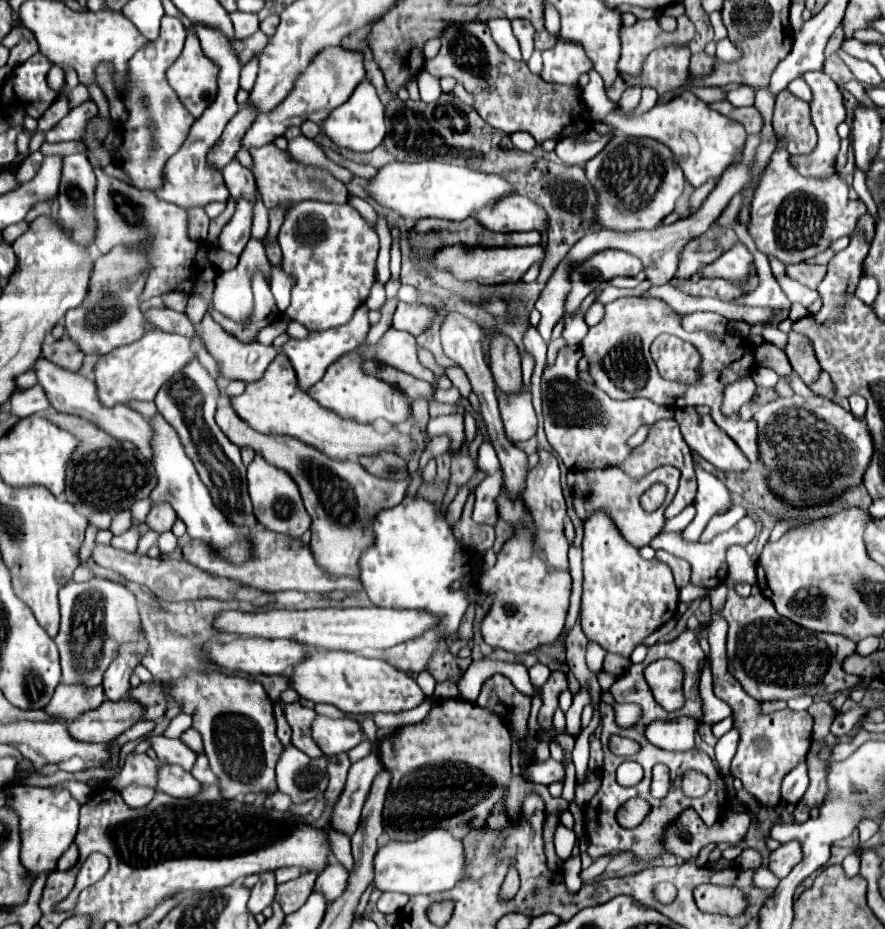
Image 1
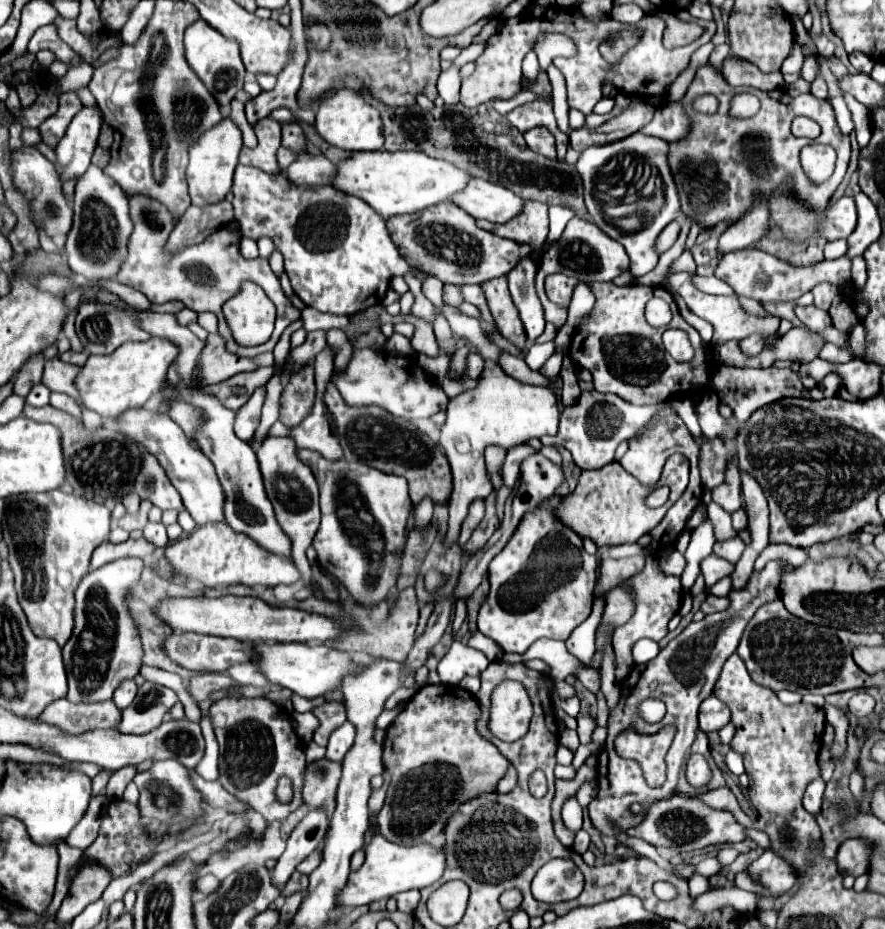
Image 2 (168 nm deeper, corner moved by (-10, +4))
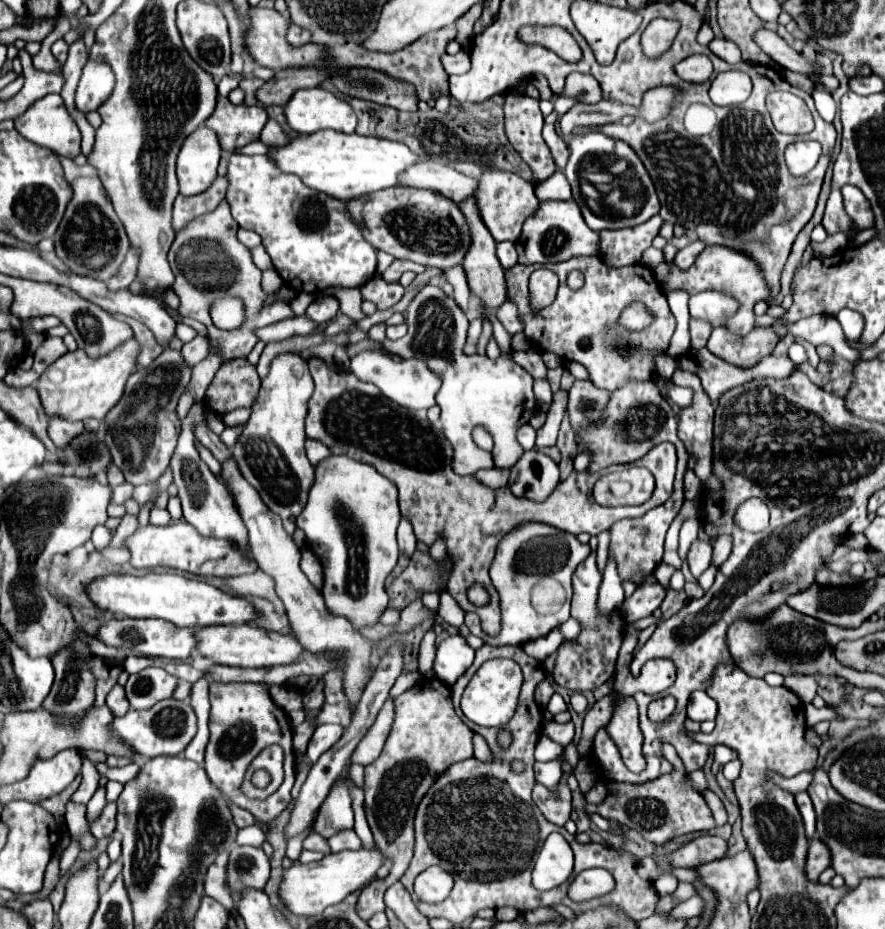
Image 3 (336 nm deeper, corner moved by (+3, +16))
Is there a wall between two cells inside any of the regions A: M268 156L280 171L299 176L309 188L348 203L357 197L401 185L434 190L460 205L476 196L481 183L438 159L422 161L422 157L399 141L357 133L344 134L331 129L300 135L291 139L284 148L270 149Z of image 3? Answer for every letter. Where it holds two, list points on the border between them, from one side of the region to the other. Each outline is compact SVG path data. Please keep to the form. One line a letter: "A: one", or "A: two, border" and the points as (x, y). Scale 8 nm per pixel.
A: two, border (421, 161), (411, 165), (398, 177), (399, 184)

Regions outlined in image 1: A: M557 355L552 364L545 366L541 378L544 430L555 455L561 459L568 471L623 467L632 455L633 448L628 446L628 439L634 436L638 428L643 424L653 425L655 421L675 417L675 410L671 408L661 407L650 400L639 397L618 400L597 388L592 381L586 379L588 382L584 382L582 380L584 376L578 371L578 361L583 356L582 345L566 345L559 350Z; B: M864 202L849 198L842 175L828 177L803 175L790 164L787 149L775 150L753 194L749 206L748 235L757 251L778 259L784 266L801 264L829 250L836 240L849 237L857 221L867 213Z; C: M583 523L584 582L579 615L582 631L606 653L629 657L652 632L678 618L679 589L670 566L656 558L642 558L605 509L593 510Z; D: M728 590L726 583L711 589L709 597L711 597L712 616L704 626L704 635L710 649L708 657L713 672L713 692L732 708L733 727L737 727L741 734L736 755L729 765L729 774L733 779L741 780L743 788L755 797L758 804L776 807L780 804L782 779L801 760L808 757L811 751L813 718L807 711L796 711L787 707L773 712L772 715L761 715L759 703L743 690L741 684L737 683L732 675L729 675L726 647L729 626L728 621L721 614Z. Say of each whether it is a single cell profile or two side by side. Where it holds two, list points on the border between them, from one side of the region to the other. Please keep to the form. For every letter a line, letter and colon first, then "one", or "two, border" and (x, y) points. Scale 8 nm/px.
A: one
B: one
C: one
D: one

